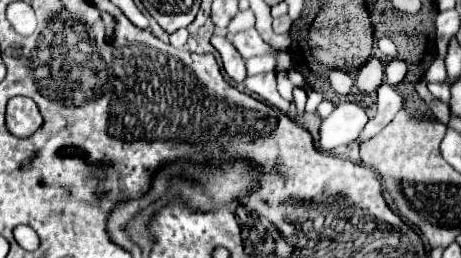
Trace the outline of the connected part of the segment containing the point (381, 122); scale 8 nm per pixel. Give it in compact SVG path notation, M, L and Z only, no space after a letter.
M381 83L377 89L377 115L373 119L367 121L367 127L363 129L363 135L355 141L355 145L361 145L365 141L369 141L371 137L375 137L387 123L391 123L391 119L397 115L397 111L403 107L403 99L399 97L399 93L387 85Z

